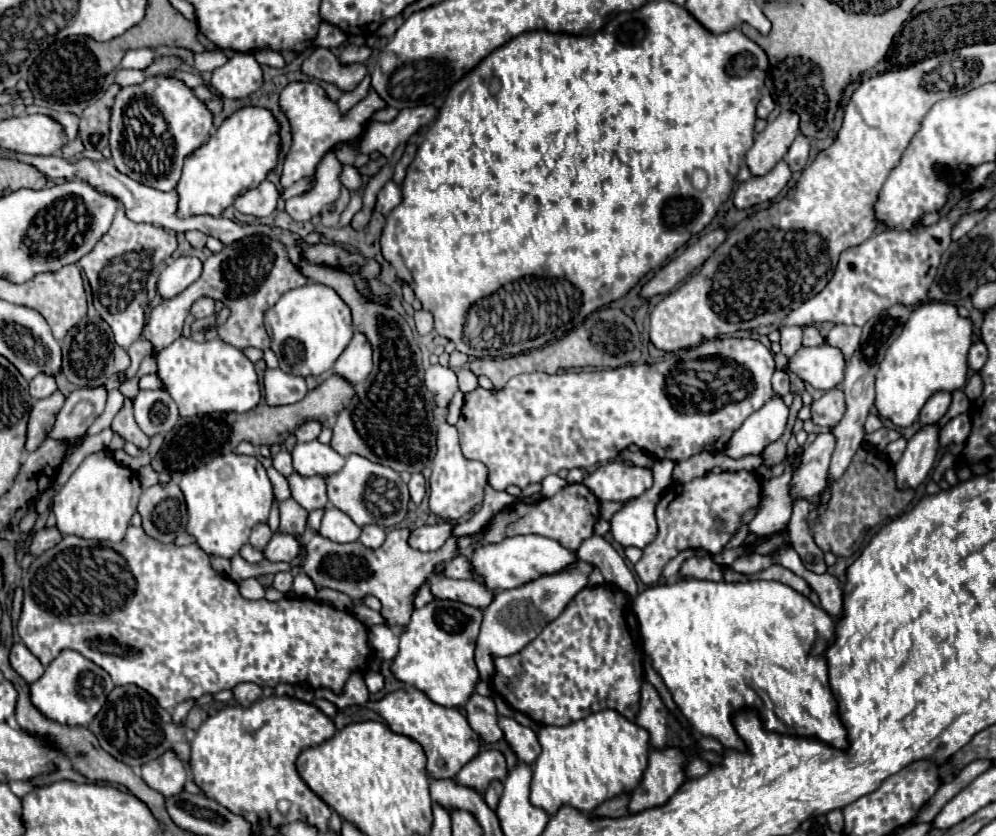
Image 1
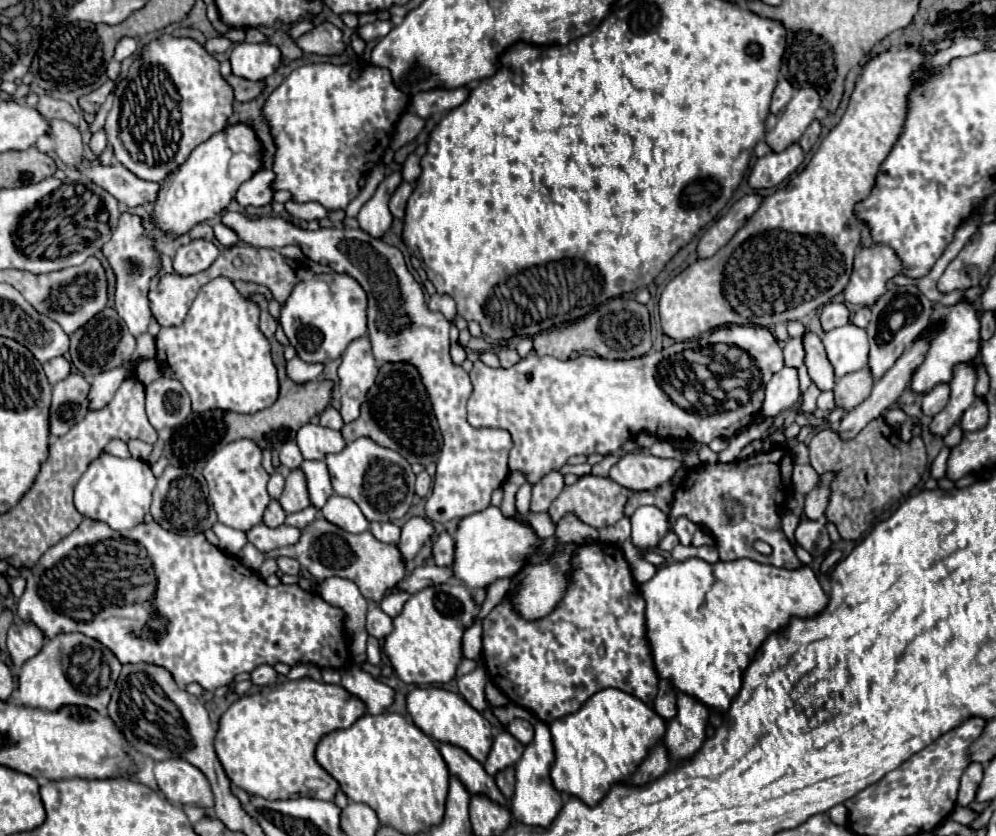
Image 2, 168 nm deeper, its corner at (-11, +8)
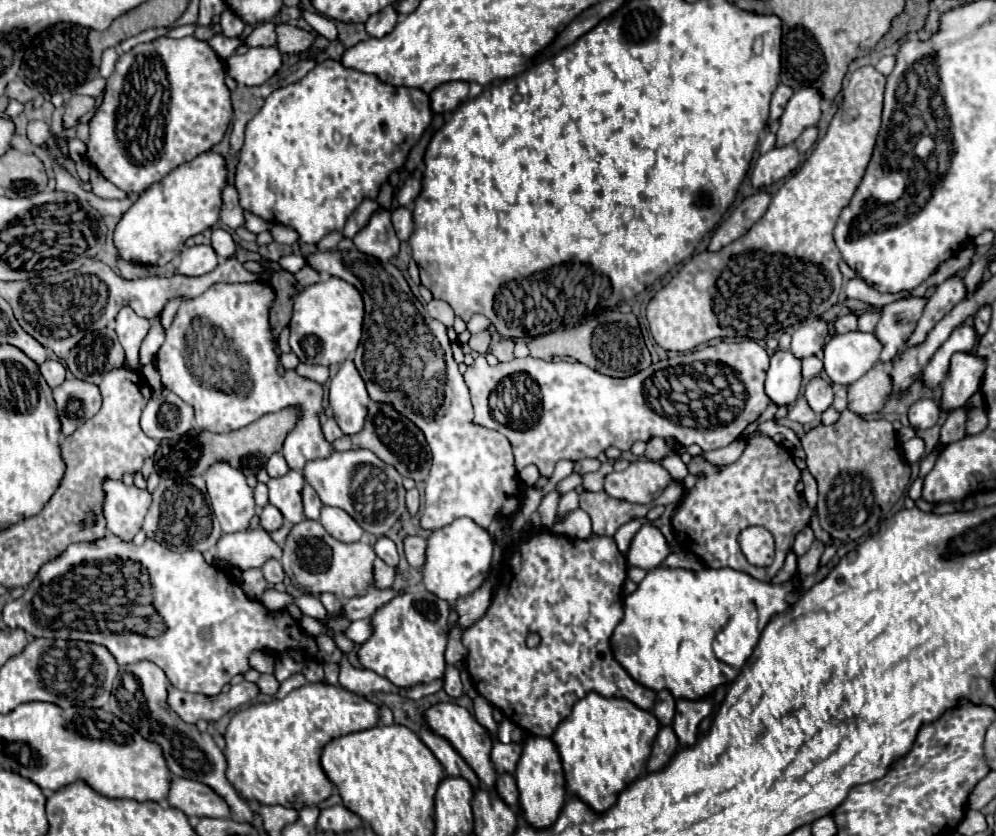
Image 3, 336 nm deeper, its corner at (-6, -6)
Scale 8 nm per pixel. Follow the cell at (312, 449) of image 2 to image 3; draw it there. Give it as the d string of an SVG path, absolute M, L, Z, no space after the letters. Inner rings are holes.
M255 282L255 284L213 284L201 296L181 302L177 316L165 334L165 342L155 356L155 366L161 374L163 386L167 390L175 392L183 402L193 406L195 422L201 430L231 432L231 430L239 430L239 428L255 422L259 416L265 416L267 412L279 412L281 408L287 408L287 406L299 406L303 416L301 416L297 428L287 436L285 446L283 446L283 456L291 470L303 472L303 468L309 460L325 458L331 452L331 444L323 438L319 418L317 418L317 412L321 410L323 388L317 382L301 378L295 370L287 370L285 376L277 374L279 356L277 356L275 344L271 340L269 316L267 316L269 304L273 300L275 300L275 292L267 284L261 284L261 282ZM201 320L211 324L207 330L213 330L213 332L203 334Z

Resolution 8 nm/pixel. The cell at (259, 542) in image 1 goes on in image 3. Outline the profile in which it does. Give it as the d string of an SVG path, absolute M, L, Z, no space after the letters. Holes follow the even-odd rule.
M267 504L267 506L261 510L259 520L261 520L261 528L267 530L267 532L275 532L277 528L283 526L283 514L281 514L275 506L271 506L271 504Z

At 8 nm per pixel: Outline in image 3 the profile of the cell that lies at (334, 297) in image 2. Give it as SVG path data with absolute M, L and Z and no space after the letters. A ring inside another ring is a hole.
M327 278L301 290L293 300L289 344L303 364L331 366L345 362L359 346L363 328L363 300L355 286L341 278Z

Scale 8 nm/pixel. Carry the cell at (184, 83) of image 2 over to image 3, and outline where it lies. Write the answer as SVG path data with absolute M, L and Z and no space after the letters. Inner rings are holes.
M185 36L181 40L157 38L135 46L117 60L115 72L107 78L103 100L89 122L89 146L85 158L93 162L109 182L127 194L145 192L173 168L221 142L233 118L229 88L223 80L225 68L221 58L207 46L207 42L195 40L193 36Z

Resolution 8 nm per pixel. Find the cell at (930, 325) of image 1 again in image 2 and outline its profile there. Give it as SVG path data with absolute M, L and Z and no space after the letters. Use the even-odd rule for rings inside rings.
M954 304L954 306L936 306L934 308L934 316L932 322L944 322L944 330L930 342L930 350L928 356L924 360L924 364L914 372L914 382L910 382L910 388L914 392L928 392L932 390L936 384L942 382L950 382L952 378L952 368L958 362L972 362L978 354L978 346L980 346L980 320L976 310L970 304Z

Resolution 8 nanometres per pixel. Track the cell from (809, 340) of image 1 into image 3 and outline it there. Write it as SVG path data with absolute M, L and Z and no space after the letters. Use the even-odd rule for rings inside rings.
M849 314L849 316L841 316L835 320L835 334L845 334L845 332L851 332L857 328L857 316L855 314Z

